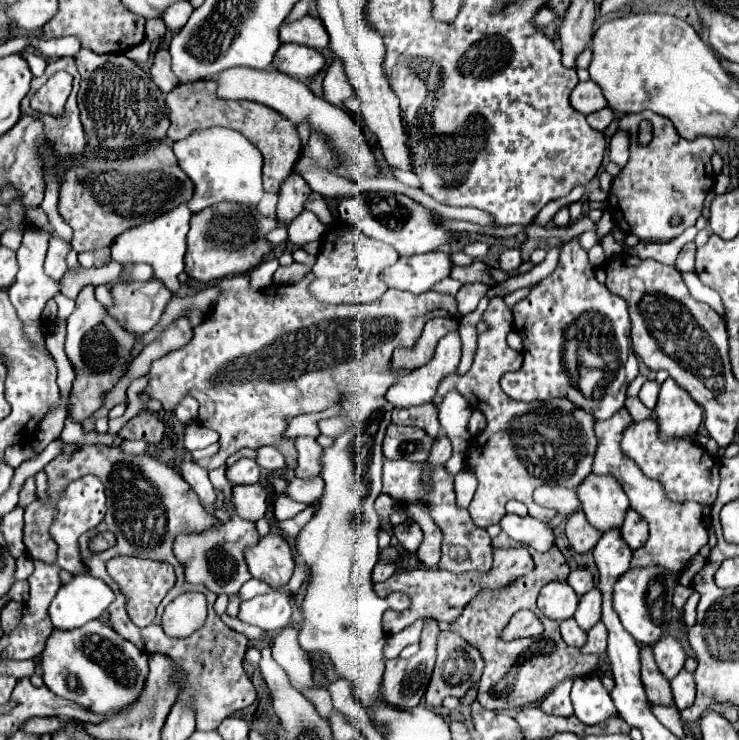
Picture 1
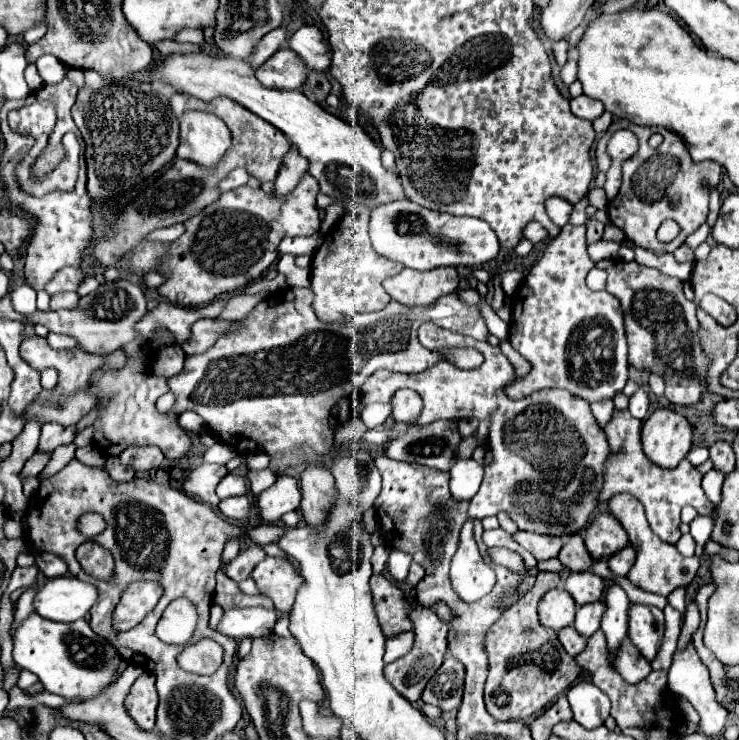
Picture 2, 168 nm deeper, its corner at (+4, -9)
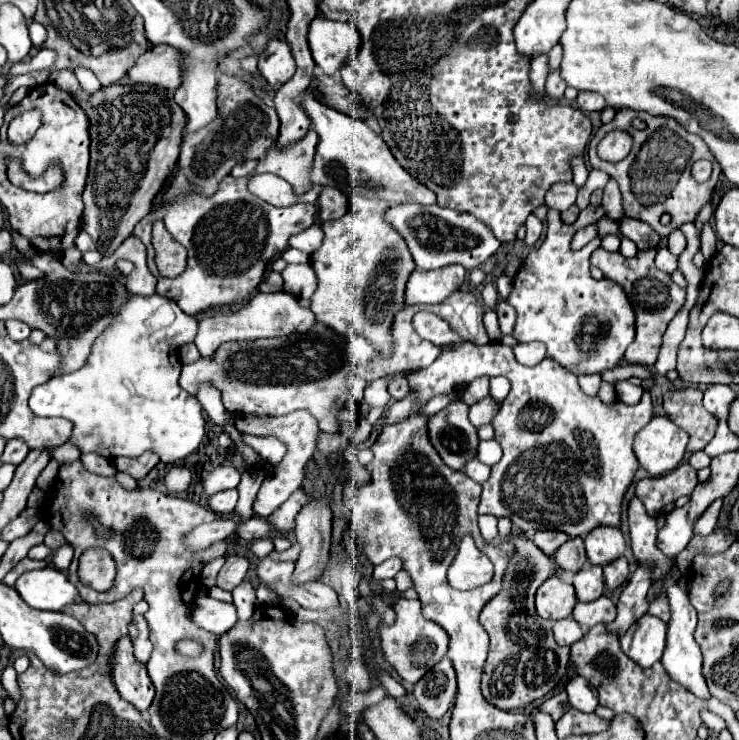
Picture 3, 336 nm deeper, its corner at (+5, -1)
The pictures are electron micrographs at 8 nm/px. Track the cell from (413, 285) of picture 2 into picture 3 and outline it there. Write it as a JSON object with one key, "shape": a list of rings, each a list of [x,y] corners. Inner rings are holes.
{"shape":[[[451,264],[431,272],[415,270],[407,280],[405,302],[407,304],[439,304],[451,296],[465,280],[465,268]]]}

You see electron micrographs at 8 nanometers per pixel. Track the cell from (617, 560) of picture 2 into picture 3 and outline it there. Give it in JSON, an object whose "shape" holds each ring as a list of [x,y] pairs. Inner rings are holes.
{"shape":[[[621,556],[619,560],[613,560],[611,564],[607,564],[607,568],[603,568],[603,574],[605,574],[605,584],[609,588],[617,588],[619,584],[623,584],[629,576],[629,564],[627,564],[627,558]]]}

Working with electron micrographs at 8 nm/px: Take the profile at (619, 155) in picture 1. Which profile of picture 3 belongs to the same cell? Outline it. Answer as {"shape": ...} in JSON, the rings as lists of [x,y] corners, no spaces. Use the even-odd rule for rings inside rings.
{"shape":[[[611,178],[607,182],[607,186],[603,188],[603,202],[601,206],[605,208],[607,216],[611,220],[619,220],[623,216],[623,208],[621,208],[621,192],[619,192],[619,184],[615,178]]]}

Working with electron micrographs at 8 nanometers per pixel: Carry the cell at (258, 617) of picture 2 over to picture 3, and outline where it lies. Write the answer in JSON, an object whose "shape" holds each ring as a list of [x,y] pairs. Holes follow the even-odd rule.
{"shape":[[[199,596],[193,604],[191,620],[197,626],[205,628],[207,632],[213,632],[213,634],[221,636],[223,632],[227,632],[235,626],[237,612],[235,612],[233,604],[219,602],[219,600],[213,600],[209,596]]]}

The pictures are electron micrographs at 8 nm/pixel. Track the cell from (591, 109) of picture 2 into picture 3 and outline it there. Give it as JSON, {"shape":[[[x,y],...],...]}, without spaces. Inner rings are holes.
{"shape":[[[579,92],[577,94],[577,106],[583,110],[583,112],[587,112],[587,114],[591,114],[591,112],[601,112],[607,104],[605,104],[605,98],[603,96],[599,96],[599,94],[595,94],[595,92]]]}

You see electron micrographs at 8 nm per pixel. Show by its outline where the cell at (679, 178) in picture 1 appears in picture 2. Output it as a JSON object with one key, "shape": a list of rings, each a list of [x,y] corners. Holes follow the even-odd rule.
{"shape":[[[616,120],[616,122],[612,122],[610,128],[608,128],[608,132],[604,132],[598,138],[598,144],[596,144],[596,166],[598,168],[608,168],[610,166],[610,156],[606,154],[606,144],[610,140],[610,136],[616,130],[622,130],[622,128],[632,130],[638,136],[640,148],[622,166],[622,188],[620,188],[616,200],[608,202],[610,222],[616,224],[618,228],[622,228],[626,232],[626,238],[634,240],[638,246],[642,246],[646,250],[652,250],[652,252],[674,252],[680,244],[684,244],[686,236],[690,236],[694,230],[698,230],[706,222],[710,190],[702,188],[702,180],[708,180],[710,186],[718,186],[720,176],[722,176],[722,168],[716,162],[694,162],[690,158],[690,152],[686,148],[684,140],[680,136],[668,132],[666,128],[640,128],[640,126],[636,126],[636,124],[628,122],[628,120]],[[654,132],[658,132],[658,134],[664,136],[664,142],[656,150],[648,146],[648,138]],[[672,158],[678,160],[680,168],[678,168],[678,174],[674,176],[672,184],[666,186],[666,190],[662,194],[664,176],[668,176],[668,166],[670,166]],[[666,218],[672,218],[672,220],[678,222],[680,234],[672,242],[662,244],[656,238],[656,230],[658,230],[658,226]]]}

